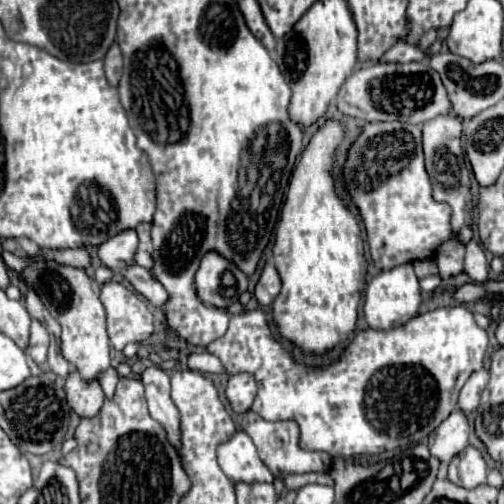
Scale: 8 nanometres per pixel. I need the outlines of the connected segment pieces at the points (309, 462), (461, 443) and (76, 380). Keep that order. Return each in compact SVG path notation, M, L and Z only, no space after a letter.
M248 411L242 415L242 431L246 431L250 435L250 439L254 441L260 459L266 463L266 467L270 467L272 475L280 479L282 473L312 473L312 471L328 471L332 467L332 457L328 453L320 453L320 451L302 451L302 447L298 445L298 423L294 421L276 421L270 423L266 419L262 419L258 413Z
M454 409L448 419L444 419L432 433L428 439L428 447L430 453L434 457L438 457L442 463L448 463L454 455L458 455L458 451L462 451L462 447L466 447L468 443L468 417L462 409Z
M74 369L66 377L66 397L70 407L80 415L80 417L90 417L98 415L102 403L104 403L104 393L98 381L84 381L80 373Z

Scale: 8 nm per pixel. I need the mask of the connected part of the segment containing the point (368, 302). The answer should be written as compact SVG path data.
M410 263L394 267L390 271L382 271L368 283L366 293L364 293L366 323L372 329L392 329L392 327L404 325L406 321L410 321L412 317L418 315L420 303L422 303L420 285L418 285L418 277Z

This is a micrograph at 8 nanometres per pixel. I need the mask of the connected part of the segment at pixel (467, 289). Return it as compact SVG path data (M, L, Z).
M468 283L468 285L462 285L458 291L456 291L456 299L458 301L476 301L478 297L484 295L484 287L482 285L474 285L474 283Z

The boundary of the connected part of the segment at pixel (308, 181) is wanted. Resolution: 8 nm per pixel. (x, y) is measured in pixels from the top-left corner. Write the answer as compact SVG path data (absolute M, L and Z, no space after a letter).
M328 119L294 165L274 243L274 263L282 279L282 289L272 303L274 323L292 345L314 355L326 355L354 333L366 283L360 225L336 197L330 175L332 155L342 135L342 123Z

